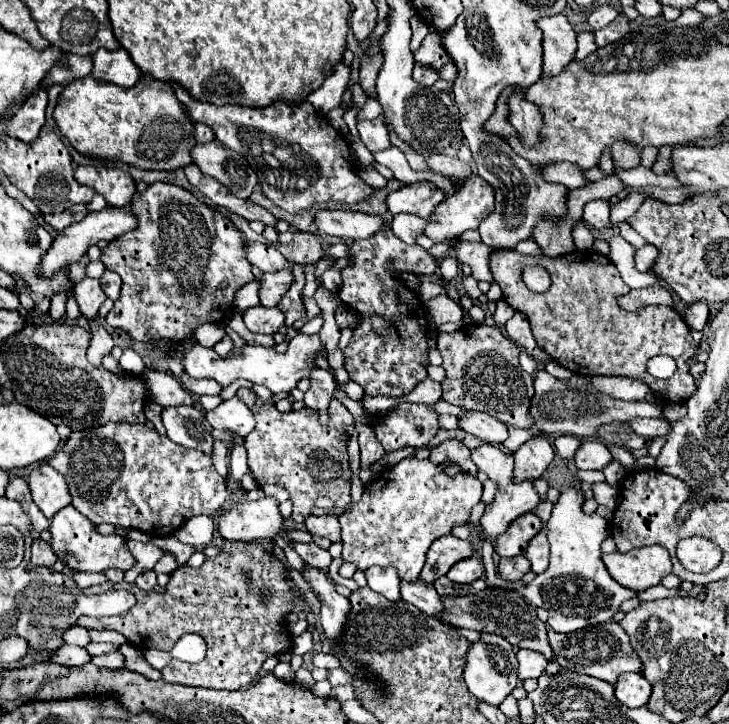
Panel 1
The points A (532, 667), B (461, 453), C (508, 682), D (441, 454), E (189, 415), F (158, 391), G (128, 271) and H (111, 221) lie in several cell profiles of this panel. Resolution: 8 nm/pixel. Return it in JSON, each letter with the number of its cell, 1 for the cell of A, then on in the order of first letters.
{"A":1,"B":2,"C":3,"D":2,"E":4,"F":5,"G":6,"H":7}

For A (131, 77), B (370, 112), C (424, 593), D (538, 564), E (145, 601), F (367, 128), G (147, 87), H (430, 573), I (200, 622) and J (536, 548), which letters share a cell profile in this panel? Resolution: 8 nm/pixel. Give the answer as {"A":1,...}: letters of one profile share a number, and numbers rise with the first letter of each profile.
{"A":1,"B":2,"C":3,"D":4,"E":5,"F":6,"G":7,"H":8,"I":5,"J":4}

